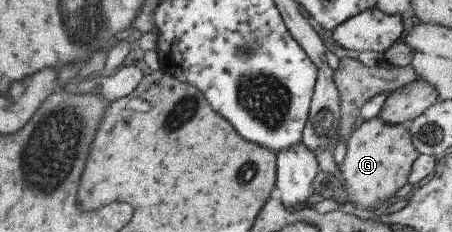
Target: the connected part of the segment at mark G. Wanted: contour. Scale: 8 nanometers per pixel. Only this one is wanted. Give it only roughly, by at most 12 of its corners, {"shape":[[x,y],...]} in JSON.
{"shape":[[367,119],[338,169],[345,203],[374,211],[407,183],[404,125]]}

